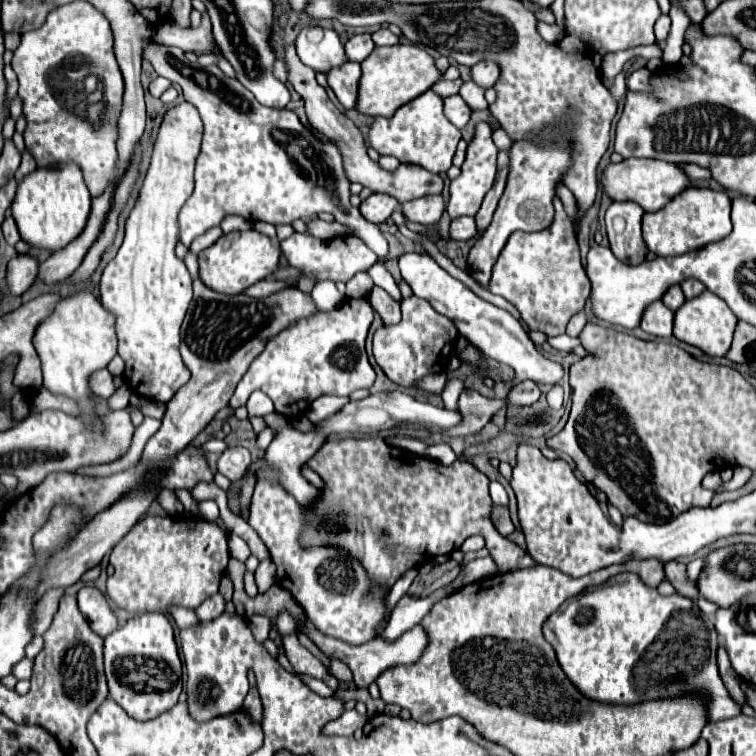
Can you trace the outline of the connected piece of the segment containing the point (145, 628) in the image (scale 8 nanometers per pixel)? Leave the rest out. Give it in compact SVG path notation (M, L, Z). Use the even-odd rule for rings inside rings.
M143 613L105 637L105 675L109 697L137 721L149 721L171 709L181 695L181 659L173 627L165 615Z

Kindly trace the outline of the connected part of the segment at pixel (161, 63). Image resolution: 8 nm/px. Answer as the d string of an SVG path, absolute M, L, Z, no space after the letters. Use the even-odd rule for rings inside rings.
M151 39L145 41L143 57L151 61L157 75L181 85L185 101L193 103L203 119L203 145L195 161L195 191L179 213L179 239L185 247L189 247L197 235L219 225L225 215L241 215L247 221L267 221L267 223L277 225L277 223L291 223L293 219L301 219L301 217L311 219L311 217L317 217L319 213L331 213L337 223L349 227L351 235L363 239L377 257L381 259L387 257L389 245L383 233L379 231L379 227L363 219L359 209L351 207L349 203L349 181L343 171L341 153L337 151L333 143L321 141L319 137L315 137L309 129L301 125L301 121L297 119L293 111L271 109L271 107L263 107L261 103L257 103L251 91L247 91L237 79L227 77L217 65L211 65L209 69L201 69L199 65L191 65L191 61L185 57L181 49L155 45ZM281 133L287 135L289 139L303 139L305 147L313 149L315 157L313 159L305 157L307 163L299 163L299 159L291 157L291 153L287 151L289 139L281 137Z

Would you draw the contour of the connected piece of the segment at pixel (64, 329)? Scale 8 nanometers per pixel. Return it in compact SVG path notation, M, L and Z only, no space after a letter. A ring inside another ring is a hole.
M77 291L63 297L53 313L35 329L35 349L43 367L43 387L55 395L67 395L77 401L81 417L95 417L89 377L93 371L107 367L117 355L115 315L111 315L91 291Z

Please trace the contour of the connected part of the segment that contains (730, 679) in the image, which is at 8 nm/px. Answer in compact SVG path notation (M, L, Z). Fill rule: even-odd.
M719 641L719 651L717 651L717 663L719 663L719 675L723 679L723 685L727 687L731 699L735 699L739 705L745 703L745 695L739 687L739 677L737 673L733 671L733 667L729 665L729 657L727 657L727 651L723 647L723 641Z

